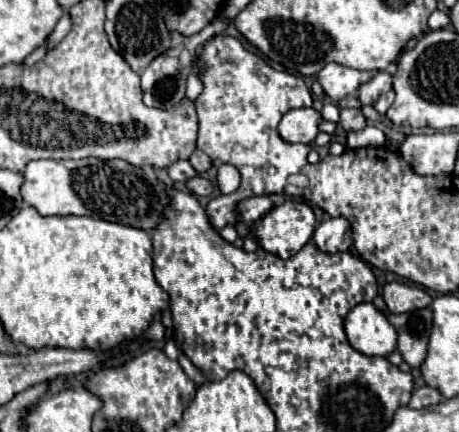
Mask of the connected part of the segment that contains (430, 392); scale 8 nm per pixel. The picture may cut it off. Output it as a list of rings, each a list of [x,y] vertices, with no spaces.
[[[422,386],[418,390],[412,392],[412,398],[408,402],[410,408],[426,408],[426,406],[432,406],[432,404],[438,404],[442,400],[442,394],[436,390],[436,388],[430,388],[430,386]]]

